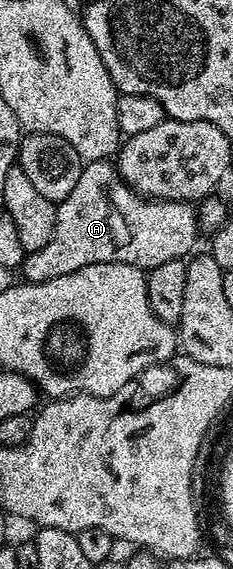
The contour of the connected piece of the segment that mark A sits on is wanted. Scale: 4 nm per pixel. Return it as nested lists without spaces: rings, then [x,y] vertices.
[[[92,160],[84,163],[73,194],[58,201],[53,238],[41,250],[27,253],[21,275],[28,284],[49,282],[61,278],[61,274],[73,274],[81,266],[101,262],[121,262],[150,270],[161,266],[161,262],[184,259],[198,236],[201,229],[194,203],[146,199],[119,177],[119,169],[111,160]]]

